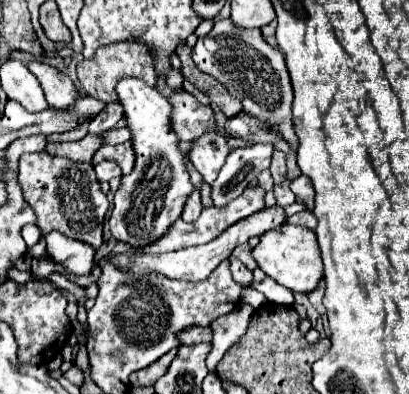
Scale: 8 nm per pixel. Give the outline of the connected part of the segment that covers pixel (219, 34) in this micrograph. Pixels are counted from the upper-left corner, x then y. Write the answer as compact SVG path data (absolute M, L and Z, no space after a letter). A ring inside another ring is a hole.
M229 19L217 21L209 35L197 39L197 45L193 47L193 61L203 73L209 73L221 81L233 97L243 97L243 113L255 117L261 123L269 123L269 129L281 135L289 143L291 151L297 153L299 141L291 123L293 89L285 59L279 49L265 41L261 29L239 29Z

